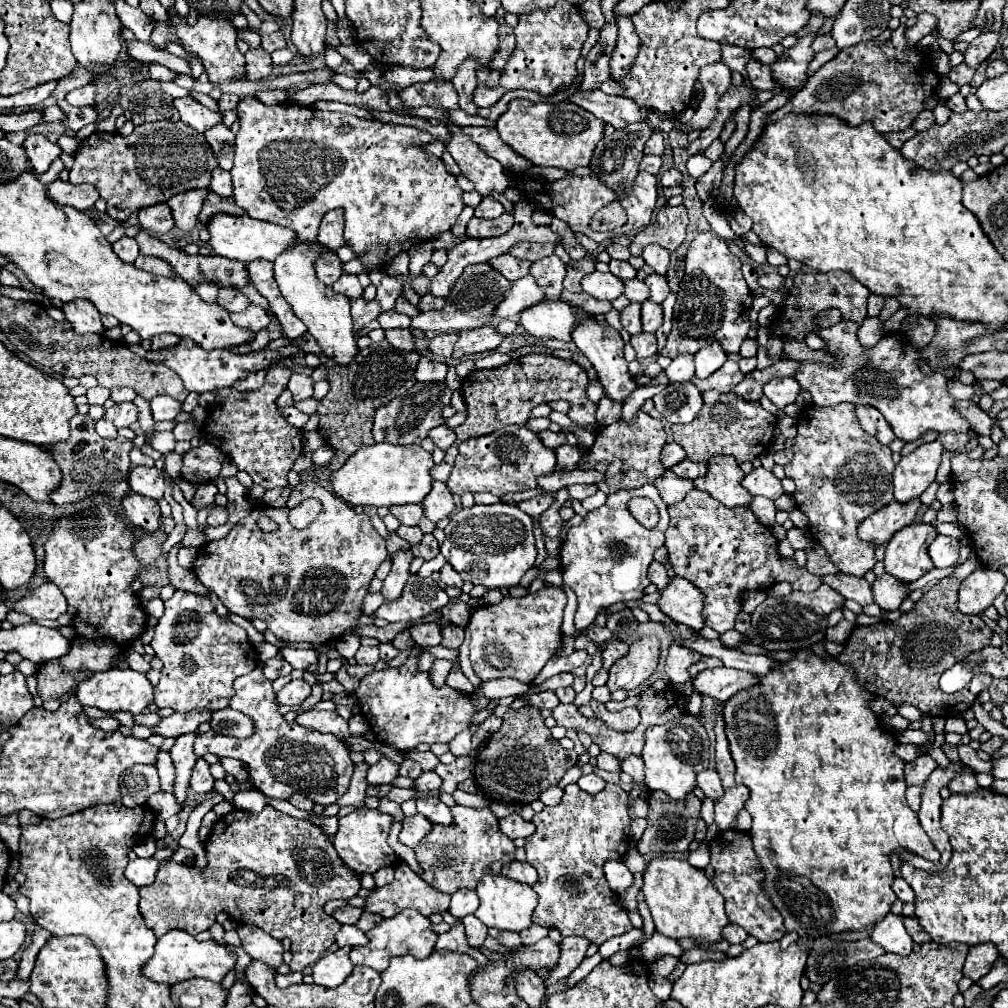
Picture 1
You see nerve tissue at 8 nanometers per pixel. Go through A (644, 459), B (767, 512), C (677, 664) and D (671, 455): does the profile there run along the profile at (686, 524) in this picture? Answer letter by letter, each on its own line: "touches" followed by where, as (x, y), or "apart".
A: apart
B: touches (757, 518)
C: apart
D: apart

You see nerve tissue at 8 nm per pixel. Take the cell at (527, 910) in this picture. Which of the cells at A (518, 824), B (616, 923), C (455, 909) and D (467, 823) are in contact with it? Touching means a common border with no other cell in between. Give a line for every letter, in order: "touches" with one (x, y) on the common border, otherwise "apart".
A: apart
B: touches (537, 903)
C: touches (479, 900)
D: touches (483, 876)

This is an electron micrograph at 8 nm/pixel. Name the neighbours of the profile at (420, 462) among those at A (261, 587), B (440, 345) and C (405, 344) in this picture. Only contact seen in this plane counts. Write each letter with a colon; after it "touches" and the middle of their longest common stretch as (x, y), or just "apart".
A: touches (342, 499)
B: apart
C: apart

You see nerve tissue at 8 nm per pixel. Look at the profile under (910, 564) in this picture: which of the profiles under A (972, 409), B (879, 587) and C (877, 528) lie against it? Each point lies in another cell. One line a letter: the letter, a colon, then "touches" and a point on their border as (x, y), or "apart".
A: apart
B: touches (896, 577)
C: touches (899, 530)

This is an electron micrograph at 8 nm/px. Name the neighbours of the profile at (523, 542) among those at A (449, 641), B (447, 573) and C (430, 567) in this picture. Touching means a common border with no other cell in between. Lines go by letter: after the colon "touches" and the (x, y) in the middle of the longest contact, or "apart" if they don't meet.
A: apart
B: touches (456, 571)
C: touches (443, 556)

